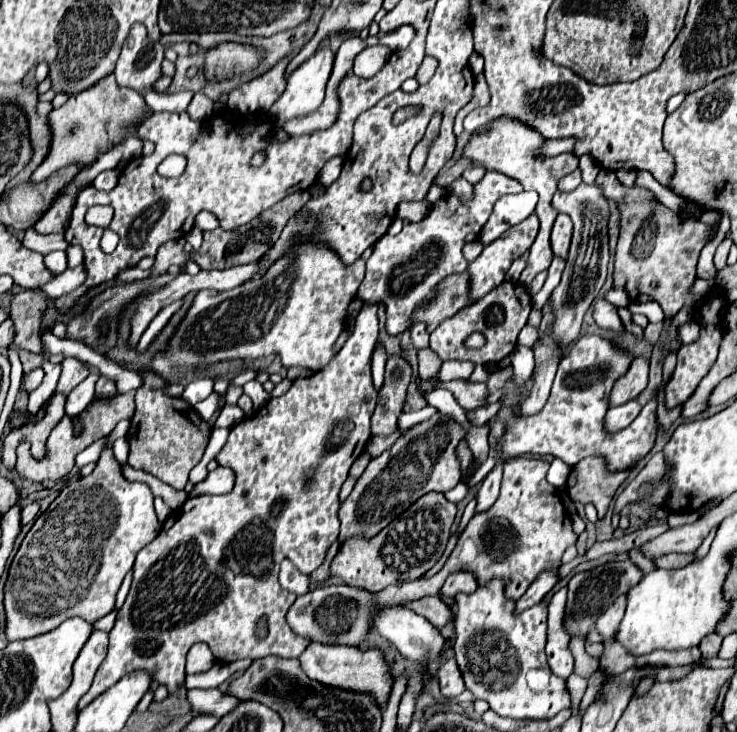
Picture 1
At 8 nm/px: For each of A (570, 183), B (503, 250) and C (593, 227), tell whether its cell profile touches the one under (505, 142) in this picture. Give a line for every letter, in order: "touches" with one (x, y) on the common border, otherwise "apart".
A: touches (565, 175)
B: touches (537, 232)
C: touches (551, 202)

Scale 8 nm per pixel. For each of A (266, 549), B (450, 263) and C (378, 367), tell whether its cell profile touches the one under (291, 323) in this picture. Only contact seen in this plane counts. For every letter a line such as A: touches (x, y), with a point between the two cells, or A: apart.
A: touches (324, 365)
B: touches (363, 279)
C: apart

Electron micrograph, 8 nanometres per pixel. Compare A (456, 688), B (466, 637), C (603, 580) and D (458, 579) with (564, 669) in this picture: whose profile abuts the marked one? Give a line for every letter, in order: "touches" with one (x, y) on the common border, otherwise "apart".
A: apart
B: touches (546, 631)
C: touches (563, 622)
D: apart

